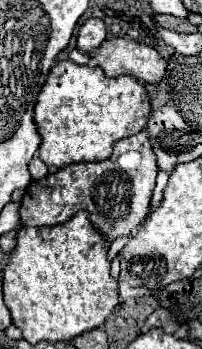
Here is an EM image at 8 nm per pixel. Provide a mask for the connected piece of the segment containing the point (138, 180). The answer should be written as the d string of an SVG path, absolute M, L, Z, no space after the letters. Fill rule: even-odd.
M143 129L137 135L117 141L115 151L101 163L73 163L39 181L31 181L21 201L21 225L51 227L69 220L79 209L85 209L91 223L109 237L109 241L131 235L147 217L149 201L157 177L157 157Z

